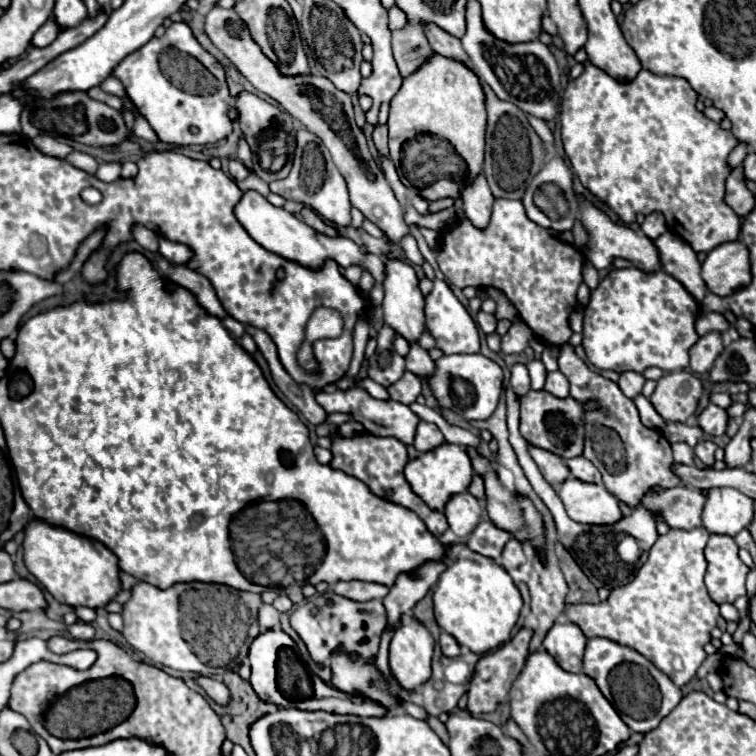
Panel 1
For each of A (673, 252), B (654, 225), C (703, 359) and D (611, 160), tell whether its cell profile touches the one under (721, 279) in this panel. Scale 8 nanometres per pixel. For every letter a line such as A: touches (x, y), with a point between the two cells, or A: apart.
A: touches (702, 277)
B: apart
C: apart
D: touches (722, 243)

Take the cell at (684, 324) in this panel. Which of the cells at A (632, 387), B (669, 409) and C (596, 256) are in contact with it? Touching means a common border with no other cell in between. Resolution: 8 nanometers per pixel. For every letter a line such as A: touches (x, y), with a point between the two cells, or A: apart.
A: touches (632, 371)
B: touches (677, 369)
C: touches (644, 271)

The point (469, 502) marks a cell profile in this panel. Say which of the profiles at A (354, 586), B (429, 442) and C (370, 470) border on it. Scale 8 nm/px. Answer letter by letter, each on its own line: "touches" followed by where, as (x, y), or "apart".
A: apart
B: apart
C: touches (446, 519)

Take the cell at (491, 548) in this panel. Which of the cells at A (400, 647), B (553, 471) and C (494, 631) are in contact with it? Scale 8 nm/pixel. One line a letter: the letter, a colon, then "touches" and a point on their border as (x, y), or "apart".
A: apart
B: apart
C: touches (481, 555)

